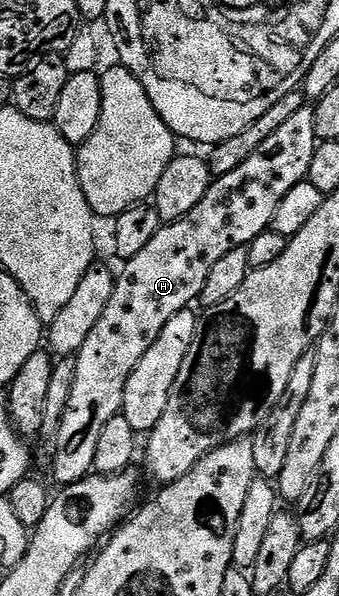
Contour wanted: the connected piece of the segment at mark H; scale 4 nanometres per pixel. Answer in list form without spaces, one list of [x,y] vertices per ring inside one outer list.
[[[304,107],[278,131],[273,131],[237,171],[214,178],[205,199],[201,199],[189,215],[164,224],[157,235],[153,235],[153,240],[122,266],[123,274],[118,274],[113,299],[109,299],[101,323],[89,331],[89,339],[85,339],[73,361],[75,378],[71,381],[67,414],[63,417],[67,449],[61,450],[55,461],[60,486],[73,485],[92,472],[101,430],[109,419],[120,416],[125,383],[129,383],[133,367],[137,367],[145,351],[157,343],[157,335],[161,335],[165,323],[199,301],[214,265],[224,255],[229,255],[229,251],[250,245],[257,235],[270,229],[281,199],[285,199],[285,194],[297,187],[297,183],[307,180],[316,144],[313,108]]]

